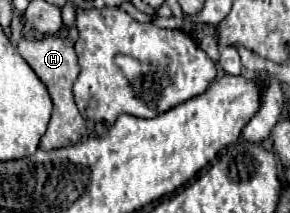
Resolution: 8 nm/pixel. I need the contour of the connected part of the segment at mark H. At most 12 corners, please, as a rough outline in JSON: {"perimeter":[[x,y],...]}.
{"perimeter":[[60,36],[20,40],[54,102],[44,150],[88,136],[74,104],[80,72],[74,42]]}

